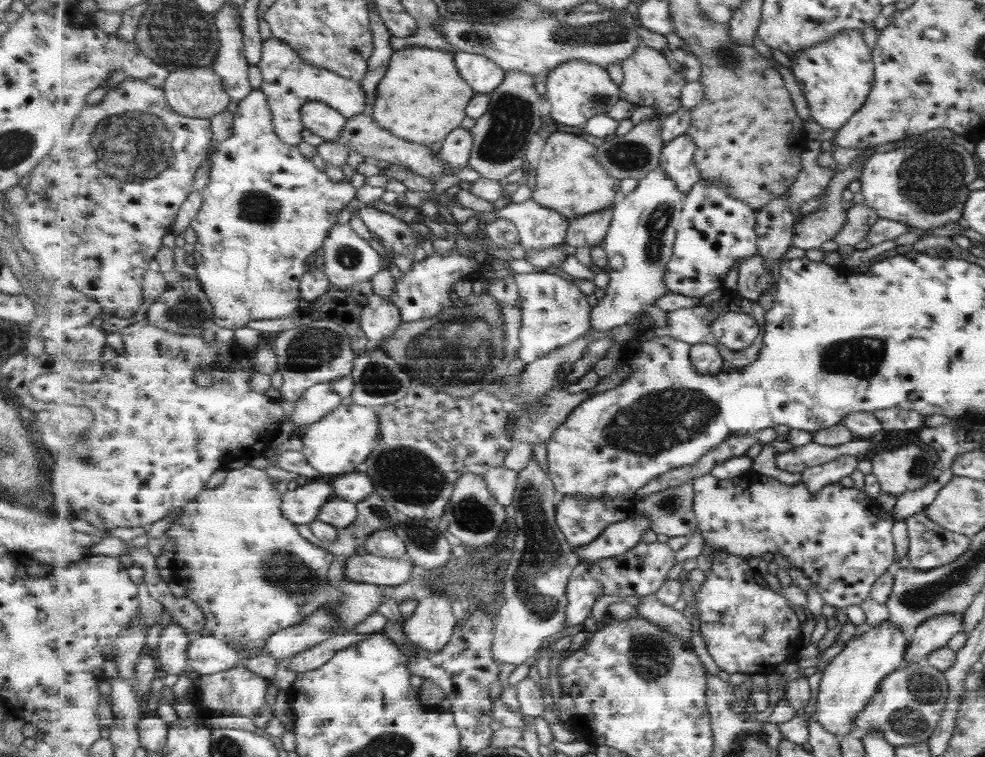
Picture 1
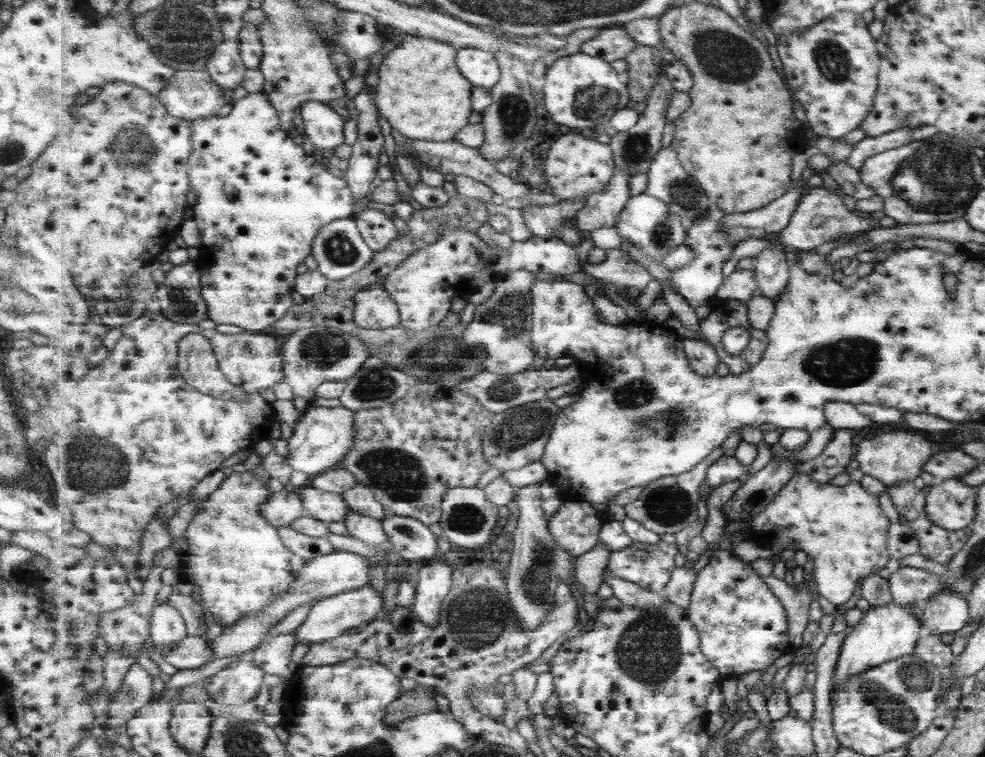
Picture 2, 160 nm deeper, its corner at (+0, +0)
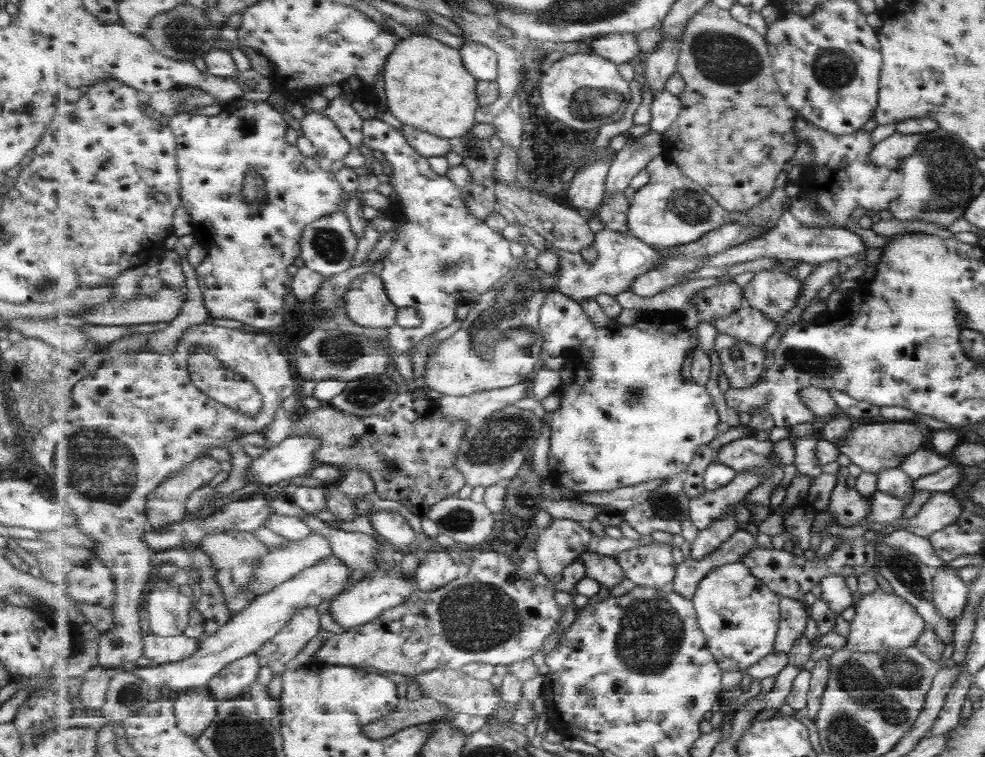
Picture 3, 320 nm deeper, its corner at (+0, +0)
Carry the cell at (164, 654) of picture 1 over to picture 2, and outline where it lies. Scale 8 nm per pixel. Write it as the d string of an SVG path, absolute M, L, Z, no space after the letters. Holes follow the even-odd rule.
M163 602L153 610L151 635L153 648L167 652L188 637L188 630L183 615L169 602Z

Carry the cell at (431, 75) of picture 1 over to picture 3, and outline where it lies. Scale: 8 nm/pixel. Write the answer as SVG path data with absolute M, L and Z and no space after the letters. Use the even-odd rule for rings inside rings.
M424 34L399 38L383 75L387 109L403 125L449 140L466 135L475 125L479 80L467 70L460 49Z

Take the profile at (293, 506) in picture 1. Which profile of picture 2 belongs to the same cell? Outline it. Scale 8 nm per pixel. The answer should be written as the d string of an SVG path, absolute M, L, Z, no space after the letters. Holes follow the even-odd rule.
M299 487L290 492L281 490L277 493L271 493L267 502L262 504L262 516L273 526L284 527L307 514L301 489L302 487Z

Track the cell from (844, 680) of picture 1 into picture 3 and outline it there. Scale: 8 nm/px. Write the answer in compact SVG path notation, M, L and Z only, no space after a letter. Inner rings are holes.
M877 588L871 594L861 596L854 606L855 616L849 621L849 634L845 649L856 653L877 652L883 649L906 649L914 646L924 630L923 620L915 609L895 594L887 594Z

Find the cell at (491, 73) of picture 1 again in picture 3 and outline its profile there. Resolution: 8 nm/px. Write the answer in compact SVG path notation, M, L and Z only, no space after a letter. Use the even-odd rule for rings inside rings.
M466 40L460 48L467 70L480 80L495 82L499 76L498 54L489 46Z

